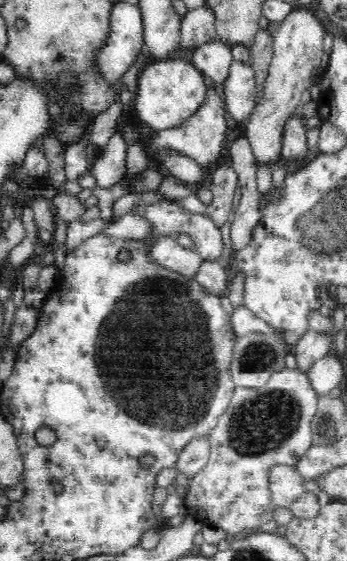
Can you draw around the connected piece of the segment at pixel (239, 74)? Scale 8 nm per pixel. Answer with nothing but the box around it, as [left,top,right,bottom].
[224,61,257,122]

